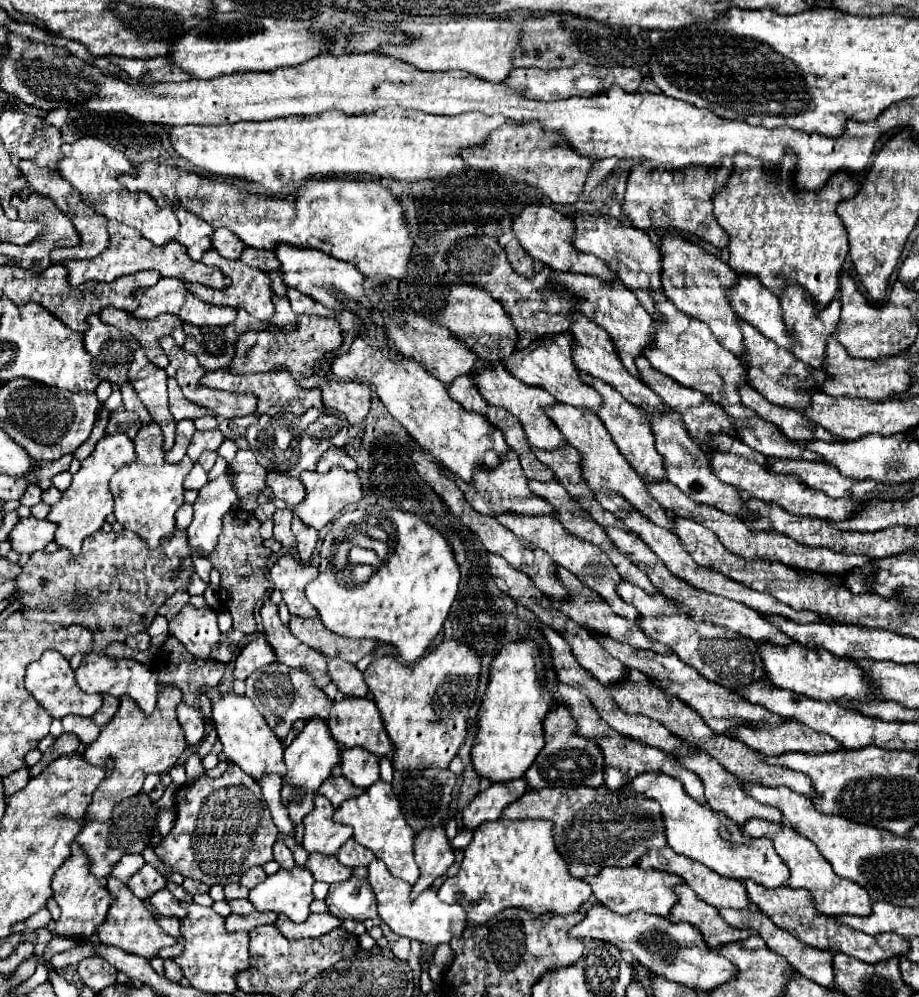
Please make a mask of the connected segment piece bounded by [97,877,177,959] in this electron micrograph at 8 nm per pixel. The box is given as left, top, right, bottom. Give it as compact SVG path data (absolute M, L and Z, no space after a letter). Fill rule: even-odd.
M109 877L107 879L107 889L109 889L109 893L113 893L115 901L111 903L111 909L107 911L107 923L103 923L97 929L97 937L99 937L101 943L119 947L119 949L123 949L127 953L135 953L135 955L141 955L145 959L153 959L159 949L163 949L167 945L175 945L177 939L167 935L159 927L155 915L145 907L145 901L135 899L135 895L131 895L131 889L127 889L125 883L121 883L115 877Z

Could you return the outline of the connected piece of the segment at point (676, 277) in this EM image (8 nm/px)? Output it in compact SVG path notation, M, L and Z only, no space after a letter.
M663 233L659 249L663 253L661 283L667 299L671 299L671 303L679 311L695 317L697 321L707 323L713 335L717 337L717 341L731 353L739 355L743 351L743 335L737 325L737 315L725 297L725 291L735 285L737 273L727 263L723 263L717 255L707 253L697 243L685 241L675 233Z

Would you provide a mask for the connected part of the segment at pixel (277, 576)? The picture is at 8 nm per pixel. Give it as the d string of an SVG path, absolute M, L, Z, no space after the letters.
M283 555L271 567L271 581L275 589L283 593L283 603L291 615L297 617L315 617L313 605L305 597L305 587L319 575L319 569L313 565L303 565L291 555Z

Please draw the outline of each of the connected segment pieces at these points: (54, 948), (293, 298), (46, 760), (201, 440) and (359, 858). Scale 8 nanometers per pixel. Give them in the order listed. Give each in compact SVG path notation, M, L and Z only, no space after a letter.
M53 937L51 943L47 945L43 957L45 959L51 959L55 953L61 953L61 951L67 951L67 949L73 949L75 947L75 941L73 939L59 939L59 937Z
M289 289L289 291L287 291L287 299L289 299L289 303L291 303L293 313L297 313L297 315L317 315L317 317L331 317L331 319L337 317L337 311L331 311L331 309L323 307L321 303L311 301L311 297L301 295L301 293L295 291L295 289Z
M63 733L63 735L57 737L55 743L43 753L41 761L39 761L37 765L29 767L29 777L37 777L37 775L39 775L51 761L55 761L55 759L59 759L59 757L63 757L63 755L71 755L71 753L75 753L77 747L79 747L79 739L75 739L75 735L67 735L67 733Z
M213 429L213 431L197 431L189 443L189 449L187 449L187 457L193 459L193 463L197 463L201 451L217 451L219 445L223 443L223 433L219 429Z
M349 839L349 841L339 849L337 859L339 859L339 863L343 863L343 865L347 865L347 867L361 867L361 865L367 867L367 865L375 859L375 855L373 855L371 851L367 851L365 847L359 847L353 839Z

